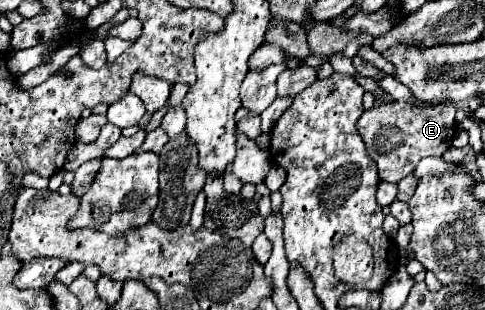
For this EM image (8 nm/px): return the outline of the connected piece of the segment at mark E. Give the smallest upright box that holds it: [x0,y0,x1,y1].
[358,101,456,183]

